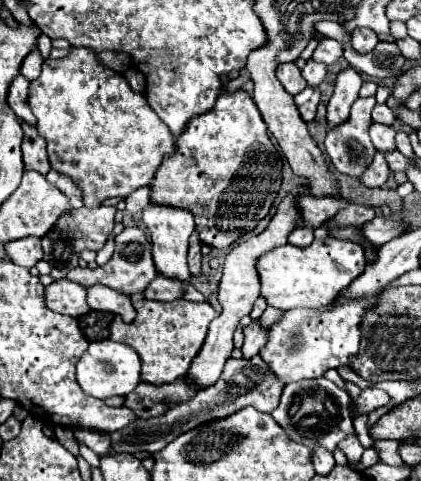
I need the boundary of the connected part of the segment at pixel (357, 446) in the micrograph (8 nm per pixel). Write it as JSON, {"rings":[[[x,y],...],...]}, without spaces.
{"rings":[[[345,437],[341,443],[339,443],[339,449],[345,453],[348,461],[357,461],[359,457],[363,454],[364,448],[355,437]]]}

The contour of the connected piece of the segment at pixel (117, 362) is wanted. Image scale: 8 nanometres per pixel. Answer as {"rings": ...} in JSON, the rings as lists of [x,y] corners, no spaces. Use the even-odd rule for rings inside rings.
{"rings":[[[105,339],[105,341],[93,341],[87,351],[83,353],[83,357],[77,363],[77,383],[79,387],[97,399],[107,399],[113,395],[127,395],[131,393],[137,383],[141,379],[141,363],[139,363],[139,355],[117,341]]]}

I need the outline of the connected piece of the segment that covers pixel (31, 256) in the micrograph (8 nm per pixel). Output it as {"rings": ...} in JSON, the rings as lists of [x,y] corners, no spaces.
{"rings":[[[25,237],[23,241],[9,241],[5,245],[5,251],[15,265],[21,265],[27,269],[31,269],[33,265],[37,265],[37,261],[43,259],[41,239],[35,239],[35,237]]]}

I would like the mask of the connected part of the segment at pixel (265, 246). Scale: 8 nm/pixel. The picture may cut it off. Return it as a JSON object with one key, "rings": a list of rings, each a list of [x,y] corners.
{"rings":[[[301,187],[293,189],[281,201],[281,205],[277,207],[275,217],[271,219],[271,223],[267,225],[267,229],[263,233],[251,237],[249,241],[245,241],[245,243],[241,243],[241,245],[237,245],[235,249],[229,251],[229,255],[225,259],[225,265],[223,265],[223,277],[221,277],[221,283],[219,283],[219,293],[217,293],[217,299],[219,299],[219,305],[221,305],[221,313],[211,321],[207,339],[205,339],[201,351],[197,353],[197,357],[193,359],[193,363],[191,363],[189,371],[187,371],[187,377],[185,377],[195,389],[205,389],[205,387],[213,385],[219,379],[219,375],[223,371],[223,365],[231,357],[231,351],[233,351],[233,333],[235,333],[241,317],[249,315],[255,299],[259,297],[259,275],[255,273],[255,261],[263,253],[271,251],[271,247],[285,245],[291,229],[303,225],[299,221],[299,211],[297,211],[297,205],[295,205],[295,197],[299,197],[303,193],[307,193],[307,189],[301,189]]]}

